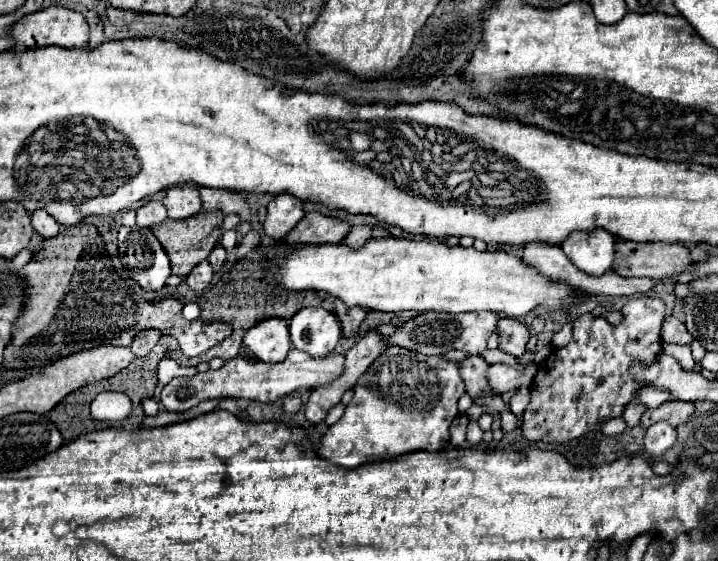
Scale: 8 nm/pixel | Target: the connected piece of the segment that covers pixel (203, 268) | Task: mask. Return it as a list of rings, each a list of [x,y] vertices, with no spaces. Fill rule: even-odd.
[[[202,260],[186,278],[186,284],[190,286],[190,290],[194,292],[204,292],[214,280],[214,270],[210,266],[208,260]]]

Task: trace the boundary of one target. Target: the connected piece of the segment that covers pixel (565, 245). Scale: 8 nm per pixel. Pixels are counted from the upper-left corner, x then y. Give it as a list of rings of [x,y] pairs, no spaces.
[[[596,228],[590,232],[572,232],[560,246],[578,270],[590,276],[602,276],[612,266],[616,238]]]

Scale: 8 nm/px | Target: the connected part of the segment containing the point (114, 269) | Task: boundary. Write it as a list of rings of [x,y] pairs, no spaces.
[[[74,224],[68,228],[60,228],[58,236],[44,240],[38,252],[32,254],[32,260],[18,272],[18,276],[24,280],[26,286],[26,300],[22,314],[14,320],[12,326],[12,340],[4,350],[4,368],[18,370],[18,368],[40,368],[46,364],[52,364],[60,358],[60,348],[56,344],[122,344],[126,346],[128,334],[128,346],[132,344],[132,334],[140,334],[142,330],[156,328],[160,332],[166,330],[178,330],[178,344],[184,356],[194,358],[202,352],[210,350],[214,344],[222,342],[232,334],[232,326],[220,320],[186,320],[182,316],[180,300],[176,298],[162,298],[160,302],[148,302],[134,290],[134,280],[128,276],[122,264],[112,264],[112,258],[106,254],[104,242],[100,238],[100,232],[94,224]]]

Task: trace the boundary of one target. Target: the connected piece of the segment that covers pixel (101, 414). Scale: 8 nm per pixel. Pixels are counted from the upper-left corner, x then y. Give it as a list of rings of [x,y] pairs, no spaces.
[[[102,392],[94,398],[90,412],[94,420],[106,420],[106,422],[116,422],[124,420],[132,410],[132,404],[128,396],[120,392]]]

